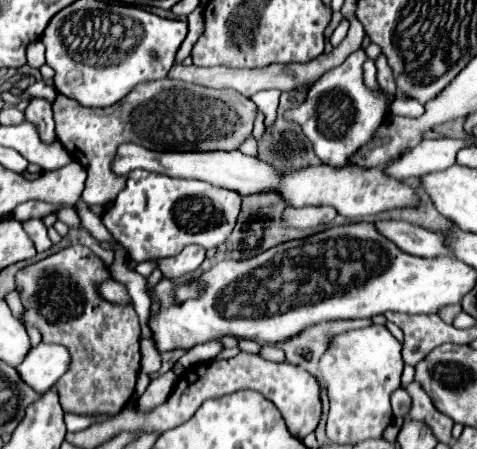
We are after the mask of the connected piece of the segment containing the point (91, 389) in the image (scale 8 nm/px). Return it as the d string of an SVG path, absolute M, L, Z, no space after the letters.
M74 244L40 262L16 272L16 292L24 306L22 324L34 326L42 334L42 342L62 344L70 352L70 368L58 380L58 396L64 412L82 416L114 416L134 394L136 372L140 370L140 324L132 304L108 302L98 294L98 286L112 278L106 264L86 246Z

